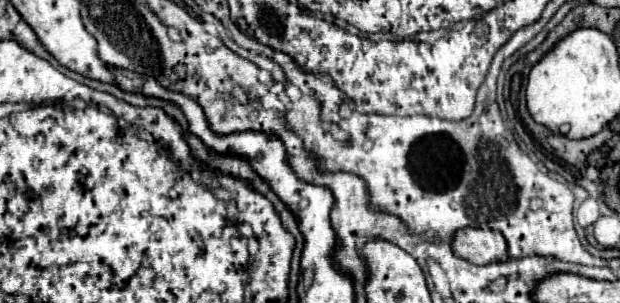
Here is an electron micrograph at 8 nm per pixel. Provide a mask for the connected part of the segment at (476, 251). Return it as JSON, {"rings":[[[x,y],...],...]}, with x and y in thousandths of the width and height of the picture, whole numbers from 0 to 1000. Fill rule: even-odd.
{"rings":[[[742,756],[732,782],[729,809],[732,835],[765,875],[803,868],[819,848],[816,789],[806,762],[781,762],[781,756]]]}

